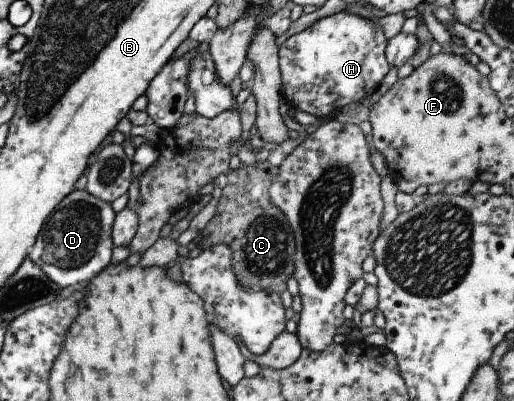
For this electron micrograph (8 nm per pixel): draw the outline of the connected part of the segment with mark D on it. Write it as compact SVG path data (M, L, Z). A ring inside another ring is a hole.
M85 190L72 191L51 210L27 258L60 289L79 282L86 284L109 265L114 248L111 238L113 220L110 204L93 198Z

